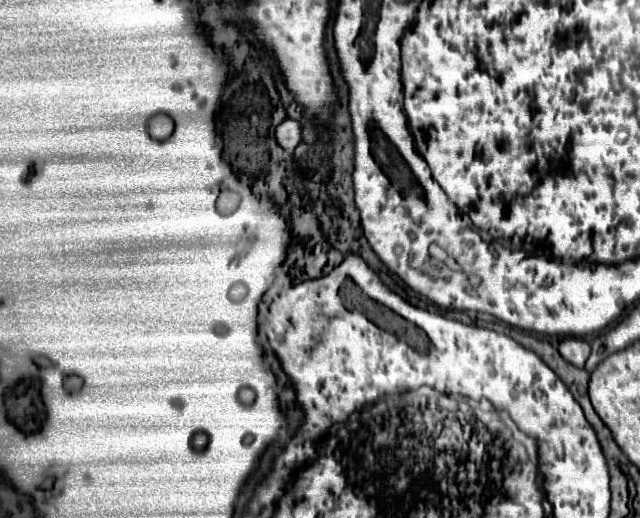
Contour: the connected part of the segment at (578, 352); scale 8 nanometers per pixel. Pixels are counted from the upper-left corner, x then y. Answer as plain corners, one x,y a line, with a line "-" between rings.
562,339
558,345
558,351
568,363
574,363
576,367
584,367
590,355
590,345
582,339

